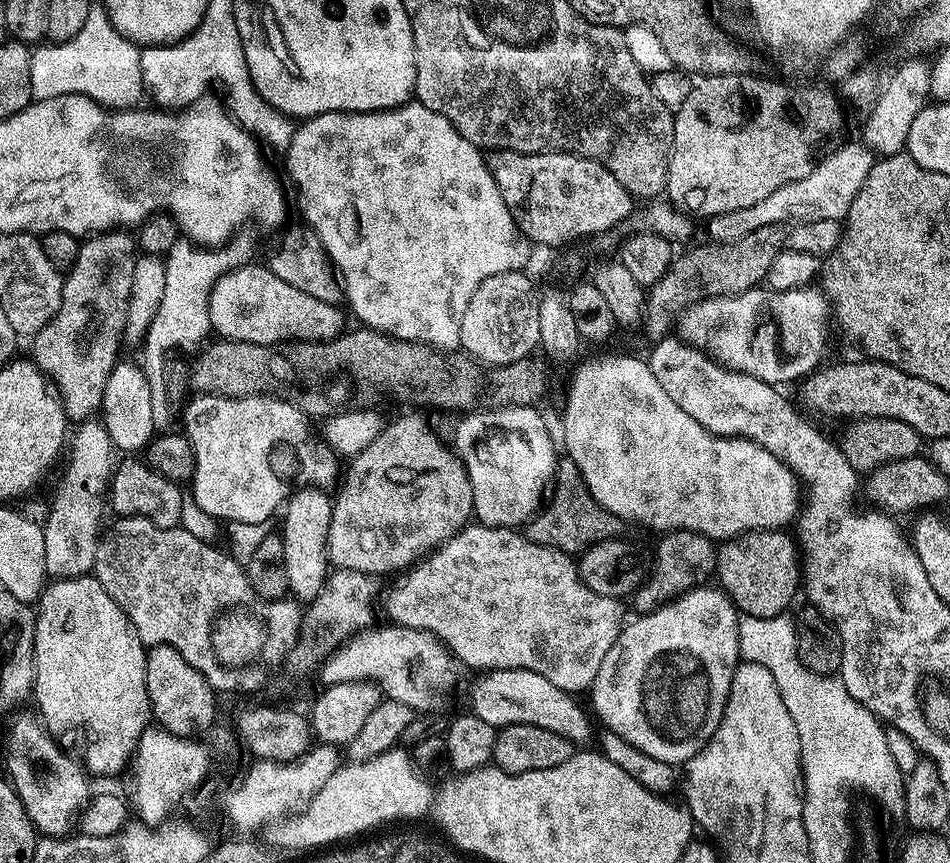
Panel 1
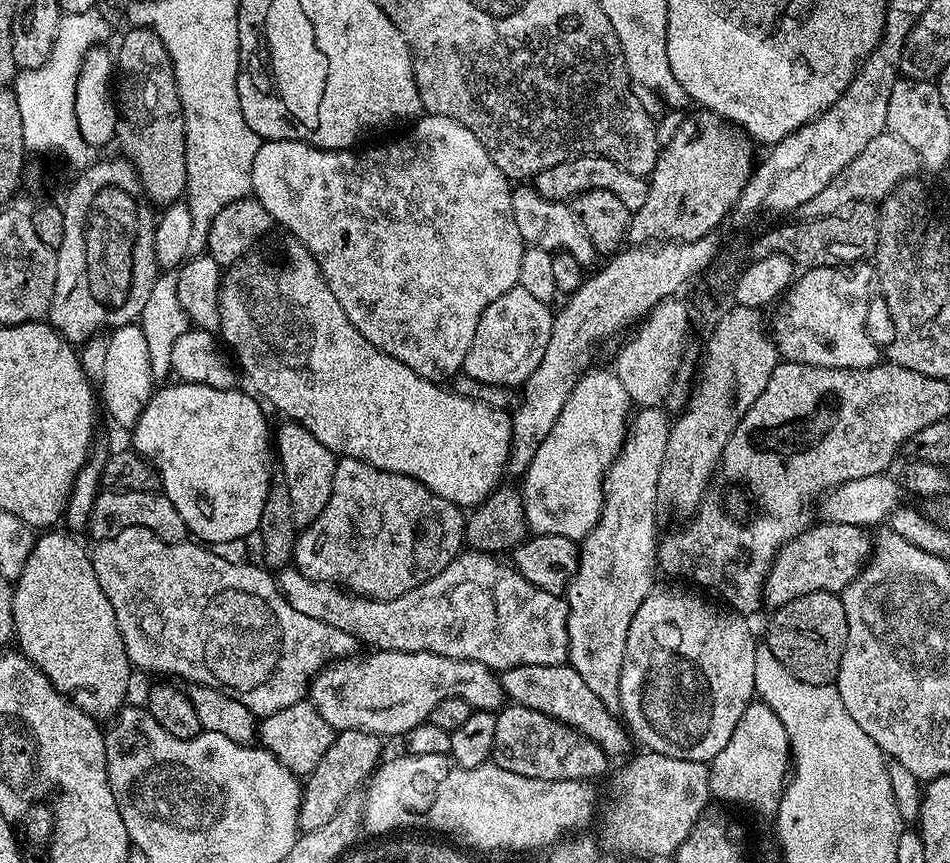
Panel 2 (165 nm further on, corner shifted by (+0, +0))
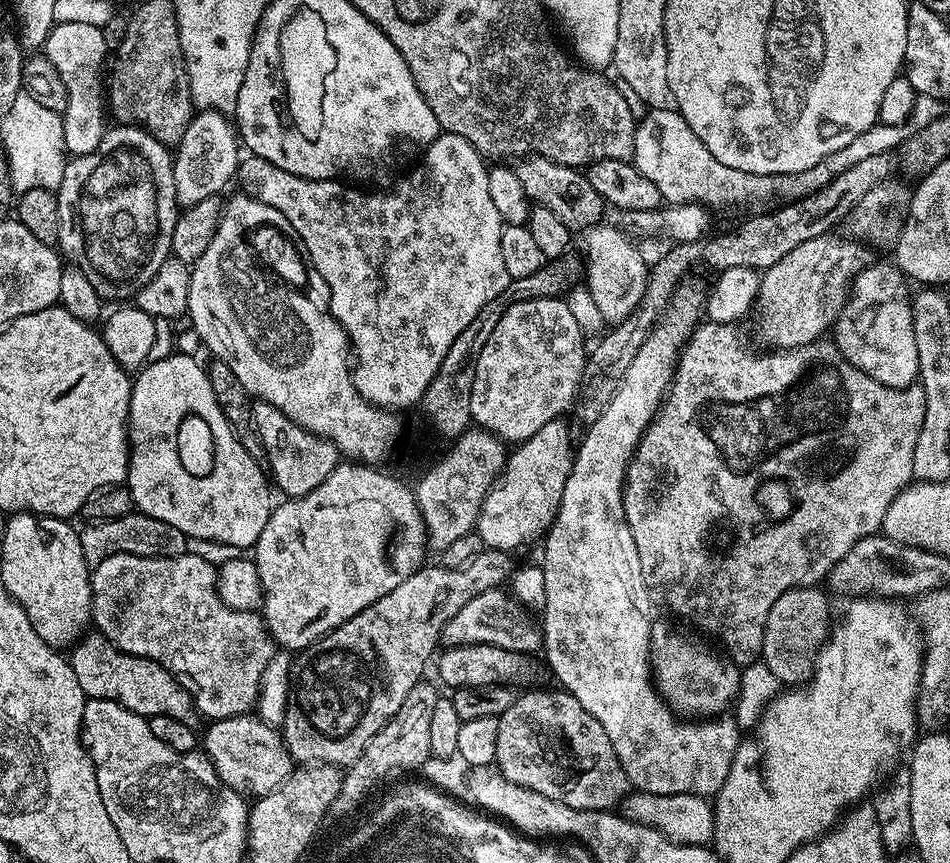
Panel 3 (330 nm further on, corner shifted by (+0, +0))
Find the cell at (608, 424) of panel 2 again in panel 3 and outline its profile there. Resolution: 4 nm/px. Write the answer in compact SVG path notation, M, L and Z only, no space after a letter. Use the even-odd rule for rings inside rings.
M563 419L547 422L529 440L524 441L514 450L507 453L507 463L495 484L486 493L481 504L480 516L476 520L475 535L479 536L484 548L493 548L503 552L515 553L516 548L528 544L531 540L539 541L552 527L554 518L562 502L562 490L566 486L566 478L572 473L572 457L574 455L574 436L568 433Z

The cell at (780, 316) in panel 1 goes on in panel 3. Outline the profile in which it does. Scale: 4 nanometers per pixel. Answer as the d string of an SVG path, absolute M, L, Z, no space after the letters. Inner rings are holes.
M872 263L852 279L848 300L834 325L834 343L841 356L887 388L908 388L917 383L920 374L907 286L904 273L895 263Z

